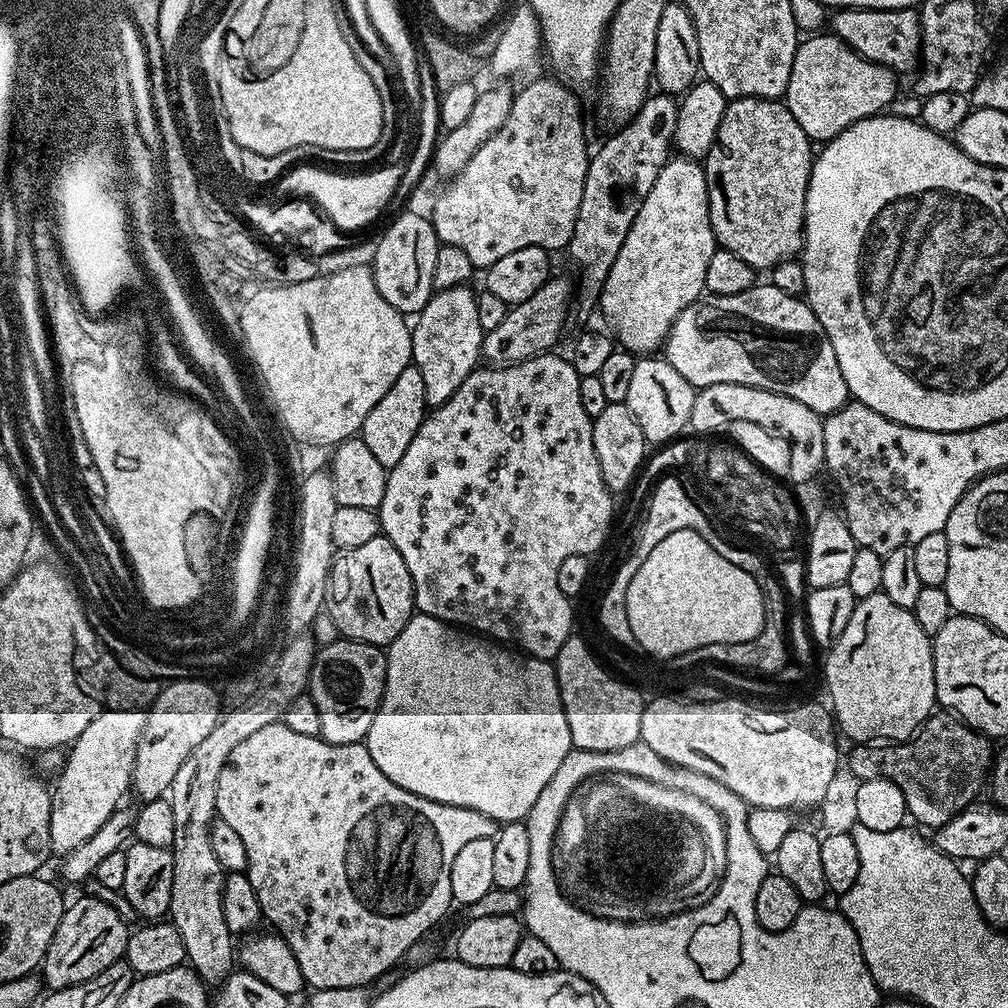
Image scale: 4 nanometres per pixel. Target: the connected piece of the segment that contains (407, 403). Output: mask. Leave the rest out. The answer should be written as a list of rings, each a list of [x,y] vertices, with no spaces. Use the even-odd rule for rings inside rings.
[[[410,366],[402,370],[402,374],[398,374],[394,386],[390,386],[390,390],[382,394],[378,406],[374,406],[370,414],[366,414],[362,438],[366,446],[370,446],[370,454],[374,454],[374,458],[378,458],[384,468],[391,470],[398,466],[398,462],[402,462],[402,454],[406,454],[410,442],[414,442],[414,434],[418,434],[422,426],[427,408],[426,386],[422,382],[422,374],[415,366]]]

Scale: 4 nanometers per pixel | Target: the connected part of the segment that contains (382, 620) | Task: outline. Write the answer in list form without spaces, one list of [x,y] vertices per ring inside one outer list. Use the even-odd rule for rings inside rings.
[[[375,536],[371,542],[339,553],[333,559],[324,602],[341,637],[387,646],[414,614],[410,570],[406,570],[402,554],[398,554],[387,536]]]

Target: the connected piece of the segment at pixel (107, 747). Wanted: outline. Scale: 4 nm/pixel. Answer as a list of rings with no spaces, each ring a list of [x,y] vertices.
[[[111,710],[97,711],[96,717],[82,730],[82,734],[76,740],[73,740],[67,749],[68,758],[64,769],[60,772],[60,777],[56,780],[56,788],[52,792],[52,809],[50,810],[50,842],[52,843],[53,853],[57,857],[63,858],[70,854],[72,850],[82,846],[86,838],[94,838],[106,822],[116,813],[116,809],[121,807],[124,795],[129,795],[132,787],[132,771],[136,765],[136,747],[142,738],[144,729],[143,711],[135,712],[114,712]]]

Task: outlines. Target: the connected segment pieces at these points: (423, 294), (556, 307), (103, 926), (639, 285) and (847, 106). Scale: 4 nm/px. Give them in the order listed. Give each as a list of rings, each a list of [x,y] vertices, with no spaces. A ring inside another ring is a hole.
[[[401,211],[393,219],[397,220],[385,230],[384,237],[375,241],[376,257],[370,267],[378,294],[382,294],[390,306],[405,314],[419,314],[434,291],[434,258],[438,258],[440,244],[436,231],[432,229],[431,219],[427,215],[419,216],[408,211]]]
[[[549,278],[526,302],[509,307],[506,318],[494,330],[484,333],[482,356],[489,365],[505,368],[528,360],[532,356],[542,356],[553,351],[564,332],[568,320],[568,304],[574,300],[574,284],[571,279]]]
[[[99,895],[84,896],[81,900],[74,901],[73,904],[71,901],[65,907],[62,914],[62,922],[58,922],[58,930],[54,930],[54,938],[44,955],[44,963],[42,965],[42,973],[44,972],[44,976],[42,975],[43,983],[52,990],[69,988],[75,984],[86,982],[98,974],[102,974],[102,970],[106,970],[123,957],[128,945],[129,935],[129,925],[116,913],[114,906],[110,906],[105,900],[100,899]]]
[[[673,155],[658,178],[654,178],[654,186],[650,186],[650,194],[646,194],[646,202],[642,202],[642,210],[638,210],[638,218],[634,218],[630,234],[626,234],[626,242],[622,242],[622,250],[618,250],[618,258],[614,258],[614,266],[610,266],[610,274],[600,292],[598,312],[608,319],[615,343],[633,354],[652,354],[655,348],[656,351],[663,349],[678,314],[701,299],[706,270],[716,251],[718,245],[710,226],[704,165],[696,158]]]
[[[812,34],[807,37],[809,40],[801,39],[797,43],[786,93],[786,106],[790,114],[794,114],[798,126],[802,126],[808,139],[813,142],[830,141],[854,122],[881,115],[887,109],[884,107],[896,96],[898,80],[897,73],[892,69],[862,58],[854,50],[850,50],[850,46],[846,46],[846,42],[839,40],[835,34],[822,35]]]

